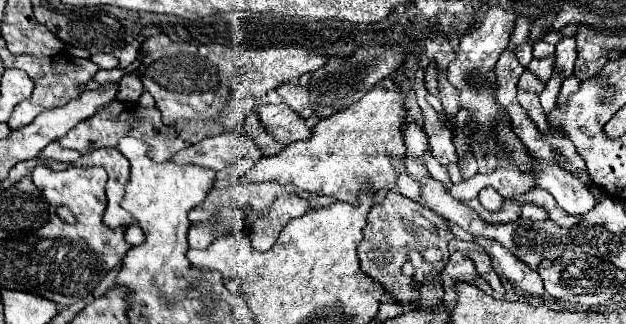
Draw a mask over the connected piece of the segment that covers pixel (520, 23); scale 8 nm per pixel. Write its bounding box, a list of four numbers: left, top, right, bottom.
[508,16,530,50]

